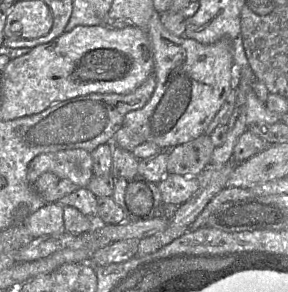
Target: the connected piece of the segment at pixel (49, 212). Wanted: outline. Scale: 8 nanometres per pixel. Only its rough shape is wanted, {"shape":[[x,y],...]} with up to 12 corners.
{"shape":[[48,203],[24,222],[33,238],[65,232],[63,206]]}

